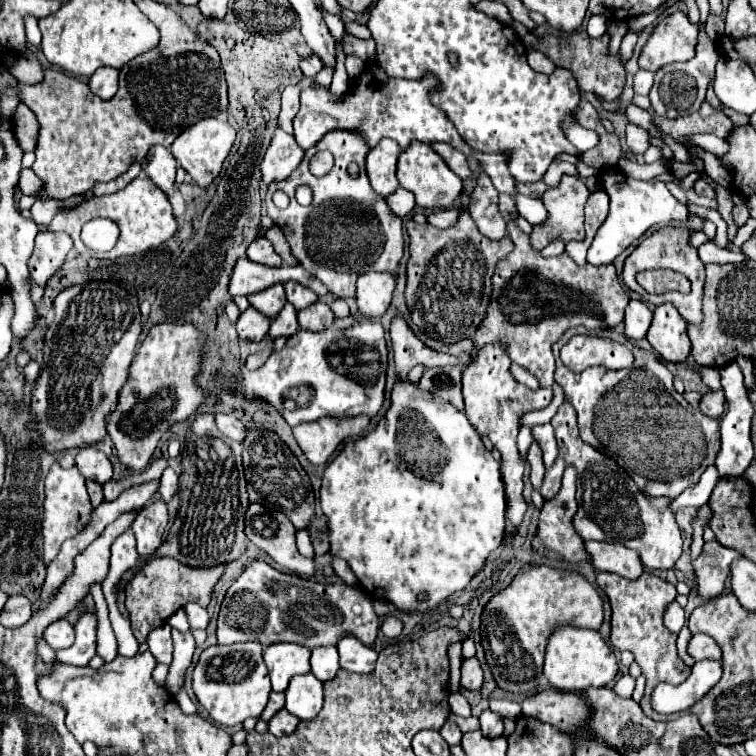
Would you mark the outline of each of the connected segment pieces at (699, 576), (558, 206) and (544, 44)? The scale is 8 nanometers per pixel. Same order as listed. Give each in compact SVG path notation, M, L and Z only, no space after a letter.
M717 541L705 543L701 557L693 563L695 581L697 581L699 593L703 597L713 599L713 597L721 595L723 583L729 577L729 565L735 559L741 559L741 555L737 551L731 551L723 545L719 545Z
M563 177L559 187L547 189L543 203L549 211L549 221L535 227L531 233L531 243L535 249L543 249L551 239L559 237L567 241L581 241L585 237L583 229L583 207L587 203L589 189L577 177Z
M573 31L567 35L545 35L543 39L537 39L533 33L527 33L523 37L523 43L527 47L535 47L535 49L543 51L557 67L571 69L583 92L601 95L607 101L617 99L623 93L625 75L621 75L623 71L621 71L619 55L609 53L609 35L591 39L587 35L587 31Z

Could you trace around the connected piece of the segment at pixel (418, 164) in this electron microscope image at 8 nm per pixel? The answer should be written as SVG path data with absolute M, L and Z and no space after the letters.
M413 141L413 145L409 145L409 149L401 151L399 161L397 161L397 179L403 189L407 189L415 195L417 205L425 207L425 209L447 209L461 193L461 179L431 149L431 145L425 145L421 141Z

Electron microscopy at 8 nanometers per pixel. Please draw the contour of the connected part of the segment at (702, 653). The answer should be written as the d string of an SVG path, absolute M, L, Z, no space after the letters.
M695 633L689 645L689 653L699 661L699 659L721 659L721 649L719 645L705 633Z

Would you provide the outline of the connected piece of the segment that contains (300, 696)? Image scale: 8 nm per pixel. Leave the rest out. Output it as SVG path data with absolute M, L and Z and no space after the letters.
M311 673L293 677L285 695L285 709L299 719L315 719L323 707L323 683Z

